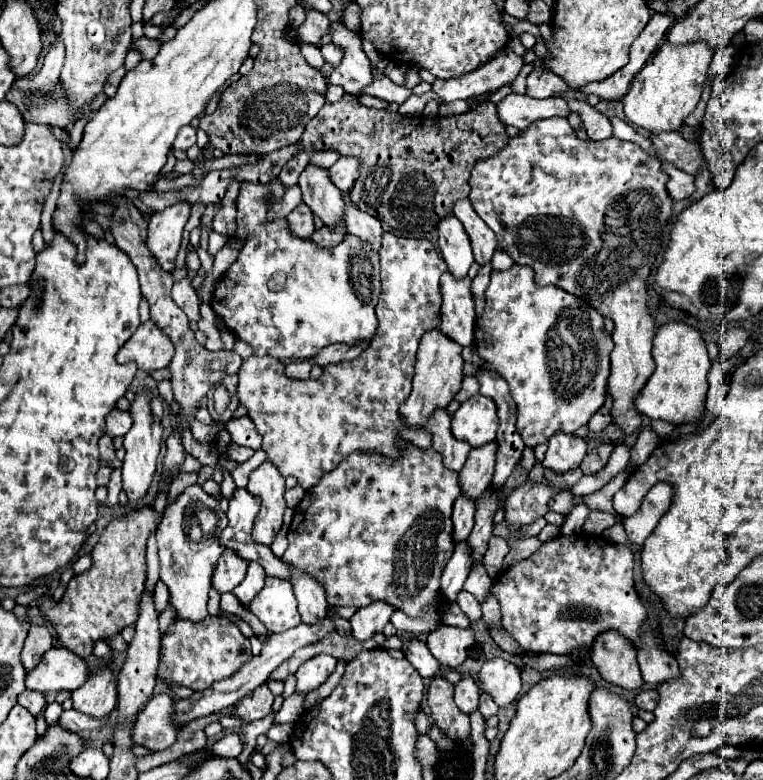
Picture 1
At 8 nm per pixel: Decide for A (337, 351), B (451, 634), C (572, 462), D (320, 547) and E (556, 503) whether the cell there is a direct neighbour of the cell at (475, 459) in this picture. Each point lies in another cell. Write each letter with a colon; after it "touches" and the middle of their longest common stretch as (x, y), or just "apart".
A: apart
B: apart
C: apart
D: touches (458, 483)
E: apart

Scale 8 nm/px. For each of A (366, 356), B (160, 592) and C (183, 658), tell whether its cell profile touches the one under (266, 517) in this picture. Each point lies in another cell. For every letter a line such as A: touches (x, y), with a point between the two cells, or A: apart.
A: touches (276, 469)
B: apart
C: apart

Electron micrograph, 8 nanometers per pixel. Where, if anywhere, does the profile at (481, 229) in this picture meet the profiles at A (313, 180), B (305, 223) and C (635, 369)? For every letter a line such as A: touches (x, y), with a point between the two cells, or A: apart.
A: apart
B: apart
C: touches (484, 222)

